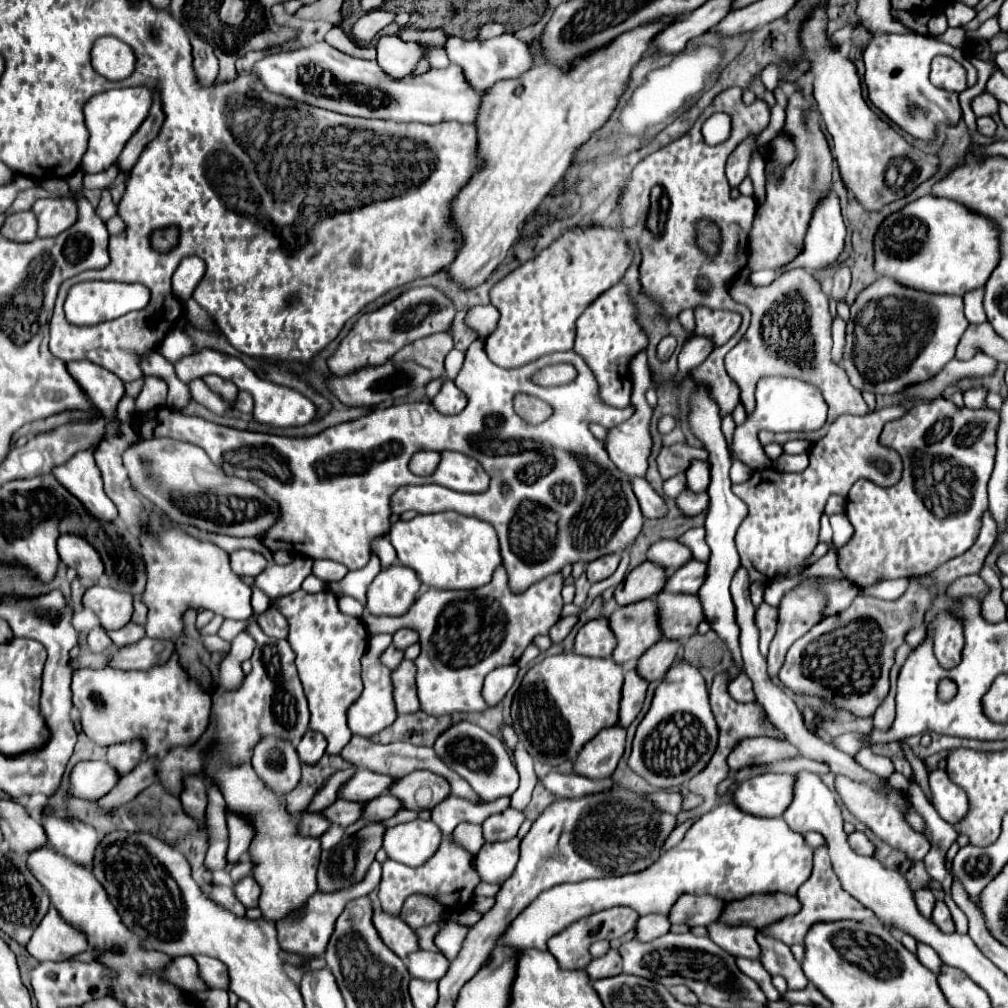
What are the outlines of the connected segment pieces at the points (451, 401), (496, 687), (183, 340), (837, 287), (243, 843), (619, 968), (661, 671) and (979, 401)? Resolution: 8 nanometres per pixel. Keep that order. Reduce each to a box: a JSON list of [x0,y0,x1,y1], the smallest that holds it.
[[433,380,467,414],[483,664,519,706],[159,330,193,364],[831,266,851,302],[227,814,251,864],[587,948,623,982],[637,638,683,682],[963,386,987,408]]

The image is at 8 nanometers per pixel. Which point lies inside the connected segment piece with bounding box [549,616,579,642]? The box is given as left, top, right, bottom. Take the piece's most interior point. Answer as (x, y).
(565, 625)

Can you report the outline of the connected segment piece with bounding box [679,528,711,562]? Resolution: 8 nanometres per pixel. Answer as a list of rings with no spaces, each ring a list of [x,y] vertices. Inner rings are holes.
[[[693,528],[689,532],[685,532],[679,540],[683,540],[683,544],[687,544],[693,552],[693,558],[699,558],[699,560],[709,560],[711,556],[711,550],[705,542],[705,528]]]

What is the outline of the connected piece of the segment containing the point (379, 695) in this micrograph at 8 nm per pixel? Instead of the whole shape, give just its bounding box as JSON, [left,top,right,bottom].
[349,634,397,738]

